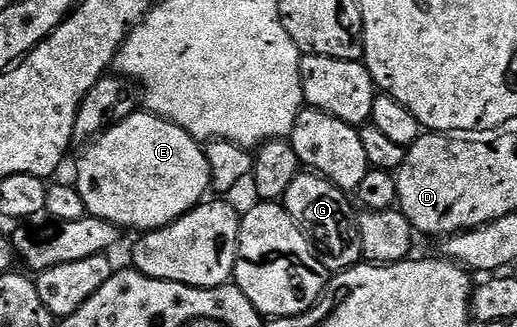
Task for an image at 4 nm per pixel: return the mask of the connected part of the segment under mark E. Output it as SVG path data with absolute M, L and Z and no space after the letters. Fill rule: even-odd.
M129 115L124 122L107 127L87 147L90 148L86 156L78 163L78 192L80 197L84 197L86 210L93 218L108 221L119 229L135 227L138 233L145 233L156 231L159 227L168 227L199 206L204 199L202 194L211 190L210 166L203 144L189 131L160 115Z

